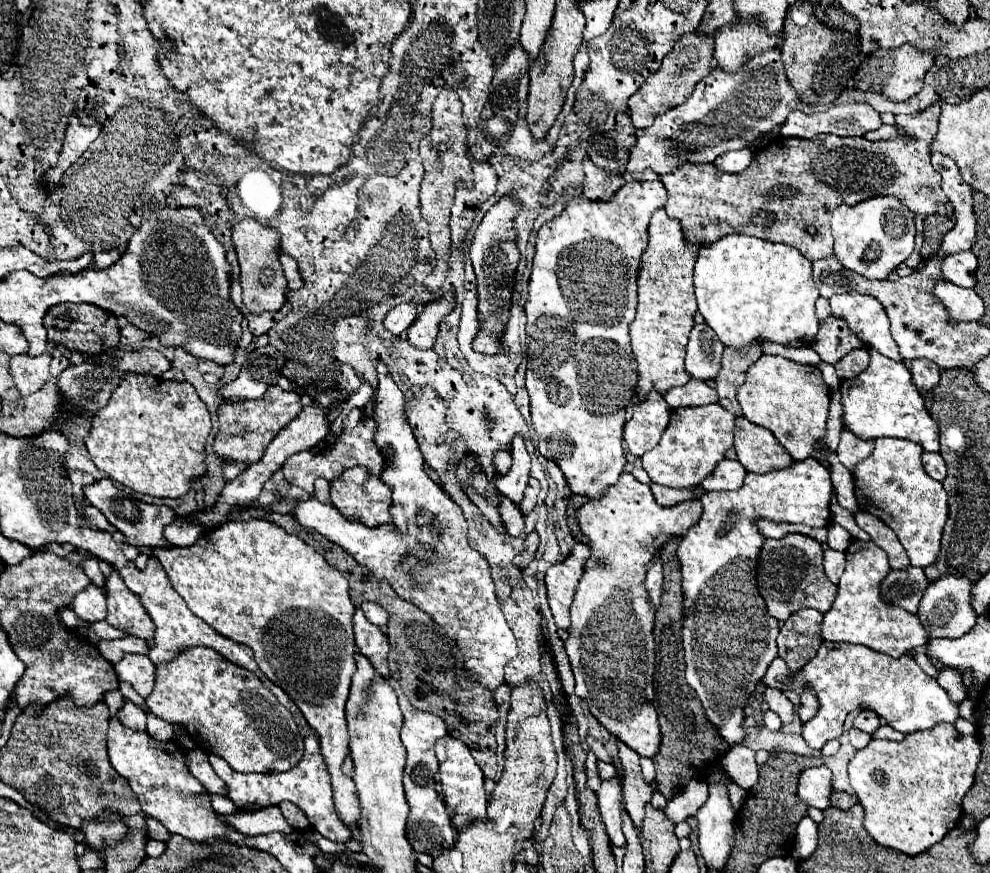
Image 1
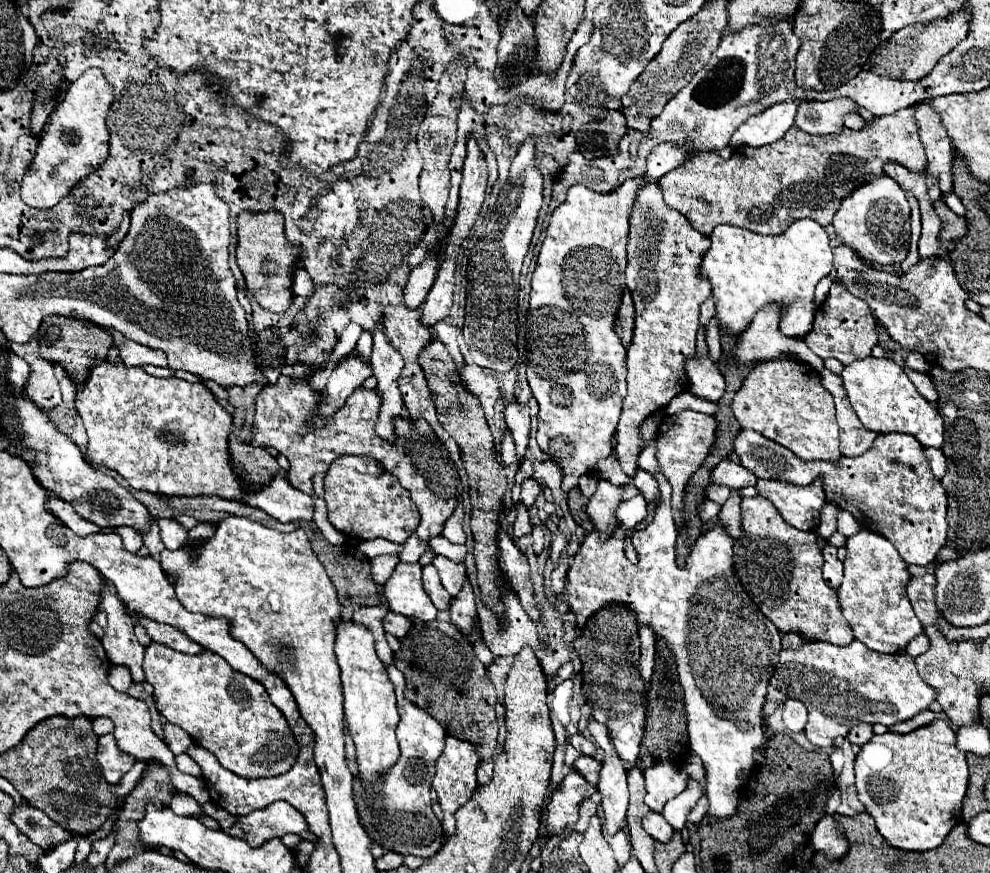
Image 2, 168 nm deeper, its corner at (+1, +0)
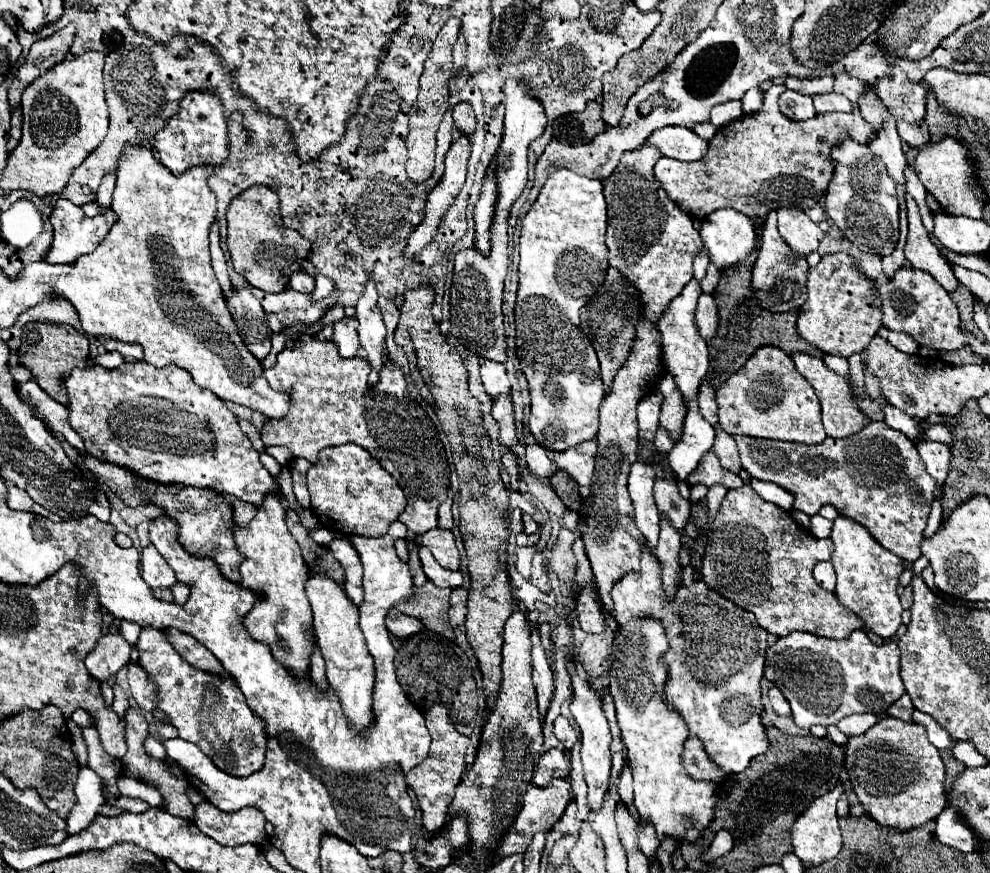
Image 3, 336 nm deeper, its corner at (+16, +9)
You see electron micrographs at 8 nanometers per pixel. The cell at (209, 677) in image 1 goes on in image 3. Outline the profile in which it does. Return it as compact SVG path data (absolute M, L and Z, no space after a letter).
M152 627L142 629L136 649L140 651L140 667L156 687L156 709L170 717L184 741L196 743L218 769L230 775L244 777L260 771L268 745L266 725L262 717L256 717L256 713L248 709L232 677L220 677L188 665L188 661L166 641L164 633Z

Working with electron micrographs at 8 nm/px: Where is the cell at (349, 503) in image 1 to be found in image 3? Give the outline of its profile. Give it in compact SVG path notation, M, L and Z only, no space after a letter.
M354 443L328 447L320 451L318 463L308 471L310 509L322 527L342 535L384 537L390 523L406 509L404 491L396 485L392 475L362 447Z

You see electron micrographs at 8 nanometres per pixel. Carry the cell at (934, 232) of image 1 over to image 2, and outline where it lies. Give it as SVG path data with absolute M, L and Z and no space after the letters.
M937 198L933 206L941 218L941 238L943 240L959 240L967 234L967 222L961 216L953 214L943 202L943 198Z

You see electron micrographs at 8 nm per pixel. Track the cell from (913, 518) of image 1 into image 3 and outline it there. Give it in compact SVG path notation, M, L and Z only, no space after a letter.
M870 421L860 433L848 439L826 439L822 445L802 445L802 443L784 443L774 439L754 439L754 437L734 437L736 447L740 451L742 467L756 479L772 481L790 493L794 493L794 509L816 515L822 505L830 503L838 509L840 515L850 517L862 523L874 539L894 555L904 561L916 561L920 557L922 533L926 529L926 521L930 515L930 507L934 501L936 481L928 477L924 469L924 461L920 459L916 445L904 437L900 431L890 429L882 421Z

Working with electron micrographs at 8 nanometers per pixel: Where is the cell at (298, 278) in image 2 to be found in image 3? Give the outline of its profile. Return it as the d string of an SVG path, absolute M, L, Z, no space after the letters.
M298 271L290 277L290 287L300 293L310 293L314 289L314 277L310 277L306 271Z

